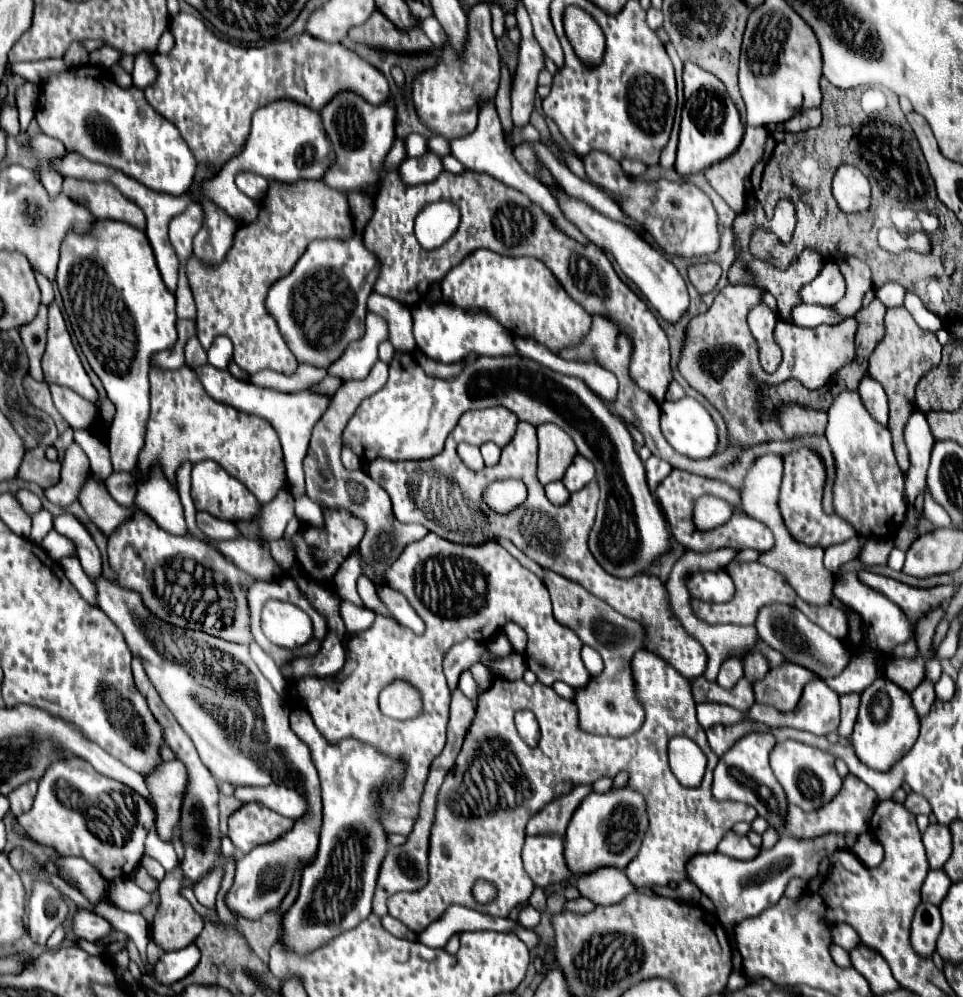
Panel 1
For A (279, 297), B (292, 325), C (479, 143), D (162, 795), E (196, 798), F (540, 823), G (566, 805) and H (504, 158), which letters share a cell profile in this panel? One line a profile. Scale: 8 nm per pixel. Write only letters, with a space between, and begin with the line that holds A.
A B
C H
D
E
F G

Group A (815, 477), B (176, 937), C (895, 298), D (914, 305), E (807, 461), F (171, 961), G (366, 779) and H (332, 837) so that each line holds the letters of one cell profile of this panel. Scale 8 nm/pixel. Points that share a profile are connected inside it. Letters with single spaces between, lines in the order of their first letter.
A E
B
C
D
F
G H

